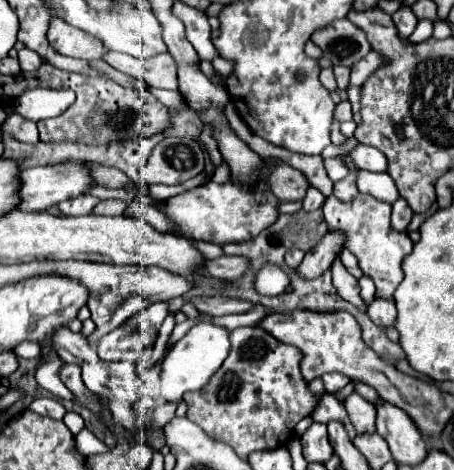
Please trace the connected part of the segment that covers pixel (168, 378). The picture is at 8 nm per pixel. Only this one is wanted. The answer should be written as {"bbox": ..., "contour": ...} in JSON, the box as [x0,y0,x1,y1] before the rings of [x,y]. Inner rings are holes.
{"bbox":[160,321,230,403],"contour":[[[200,321],[178,343],[174,343],[172,351],[168,353],[166,361],[162,363],[160,401],[164,401],[164,403],[178,403],[178,401],[182,401],[184,393],[202,389],[210,381],[210,377],[220,369],[224,359],[228,357],[228,349],[230,349],[228,335],[230,333],[224,327]]]}

